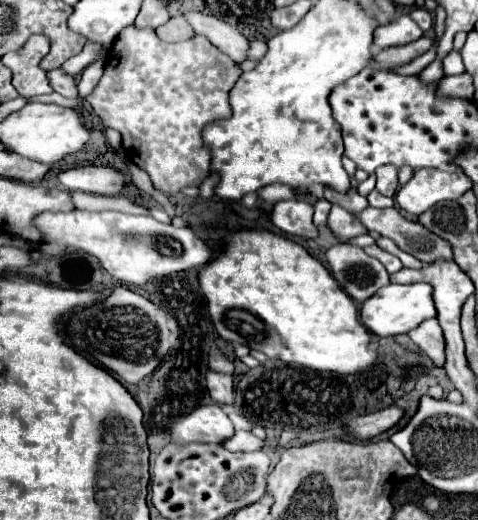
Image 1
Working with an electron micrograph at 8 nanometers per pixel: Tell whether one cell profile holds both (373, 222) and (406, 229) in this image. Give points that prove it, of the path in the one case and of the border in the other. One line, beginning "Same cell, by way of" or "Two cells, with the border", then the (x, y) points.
Same cell, by way of (389, 227)

